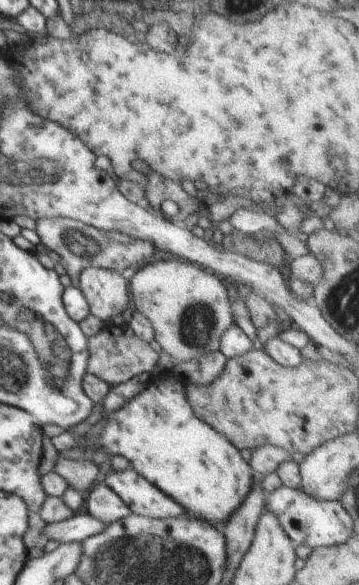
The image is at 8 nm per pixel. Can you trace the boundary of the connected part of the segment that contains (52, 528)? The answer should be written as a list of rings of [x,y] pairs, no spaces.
[[[78,513],[70,519],[64,519],[58,523],[52,522],[52,525],[49,525],[48,522],[48,535],[50,535],[50,540],[56,539],[60,543],[66,541],[81,542],[92,535],[102,533],[106,527],[108,527],[108,523],[96,519],[88,513]]]

